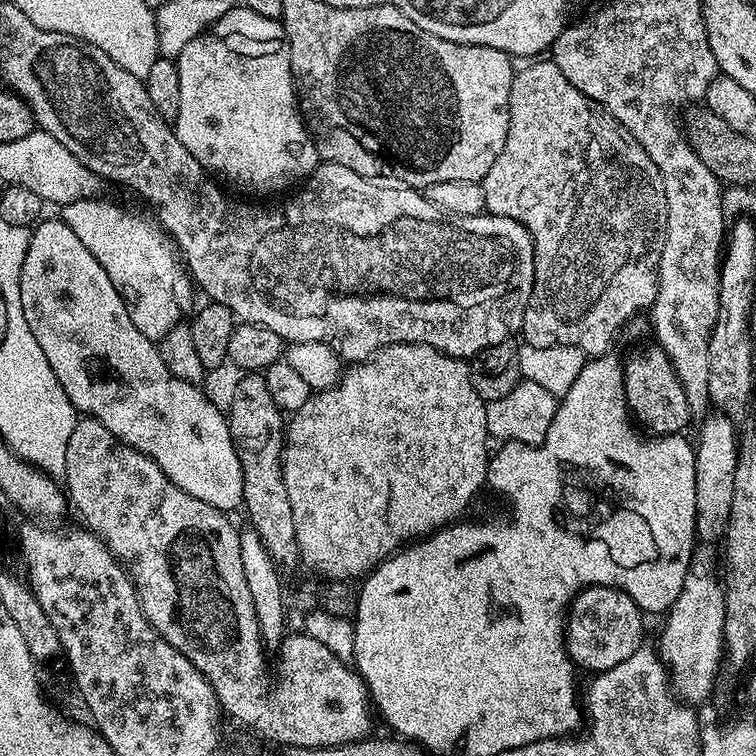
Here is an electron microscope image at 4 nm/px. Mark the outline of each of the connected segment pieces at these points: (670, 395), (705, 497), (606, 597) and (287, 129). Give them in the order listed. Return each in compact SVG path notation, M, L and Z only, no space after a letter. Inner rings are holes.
M658 346L651 347L640 348L629 360L623 361L624 397L631 419L641 429L657 436L675 436L685 431L688 420L693 419L692 411L686 406L686 390L682 390L670 358Z
M709 414L699 421L700 424L700 441L695 441L696 449L696 534L701 541L716 540L719 541L724 535L724 525L730 518L730 498L734 498L734 470L736 469L736 446L738 443L738 432L735 432L733 421L729 420L723 414Z
M593 584L590 588L583 588L568 605L564 622L564 649L568 651L573 665L577 669L585 668L588 674L599 674L618 666L618 662L626 662L634 650L642 646L640 635L644 632L645 613L634 602L631 592L622 588L607 588L601 584Z
M233 6L227 14L218 18L218 22L214 22L212 28L207 28L198 38L194 38L192 42L188 43L186 50L182 50L182 54L175 57L175 62L178 70L178 86L180 87L178 114L174 121L176 137L182 142L182 146L186 146L186 150L190 150L190 154L194 154L194 158L200 163L201 168L209 173L217 172L221 176L221 178L219 177L221 181L229 180L234 187L241 188L244 192L257 192L260 196L272 196L275 192L285 191L284 193L287 193L312 175L312 171L316 169L317 164L321 163L321 159L316 152L316 143L312 141L312 136L308 133L304 117L300 114L296 84L292 81L290 46L281 21L262 18L262 14L254 14L254 10L243 6Z

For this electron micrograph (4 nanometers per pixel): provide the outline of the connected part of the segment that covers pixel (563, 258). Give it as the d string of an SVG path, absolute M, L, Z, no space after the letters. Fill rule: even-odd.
M544 58L539 62L532 62L529 68L515 73L510 86L510 130L506 134L506 146L502 146L502 154L494 158L494 166L484 176L484 212L490 216L514 218L532 235L534 242L534 286L530 294L530 302L526 306L524 326L522 329L523 343L530 346L574 346L584 352L585 357L603 356L616 340L620 327L637 319L641 314L651 309L654 298L658 294L658 270L662 258L662 246L666 238L666 190L662 190L662 174L658 174L658 166L650 162L650 154L642 150L642 146L597 102L586 98L578 86L574 86L558 70L558 66L551 59Z

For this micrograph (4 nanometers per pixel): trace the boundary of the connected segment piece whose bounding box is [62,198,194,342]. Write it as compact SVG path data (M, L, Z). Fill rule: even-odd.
M104 199L79 200L73 204L63 205L62 218L68 223L70 230L78 234L82 246L86 246L86 250L90 250L90 254L94 254L94 258L102 262L106 274L110 274L110 282L114 282L118 294L122 294L134 326L142 330L146 338L158 342L174 325L185 319L184 312L193 311L194 281L188 275L173 241L151 219L148 221L144 216L135 216L134 213L127 212L126 209Z

